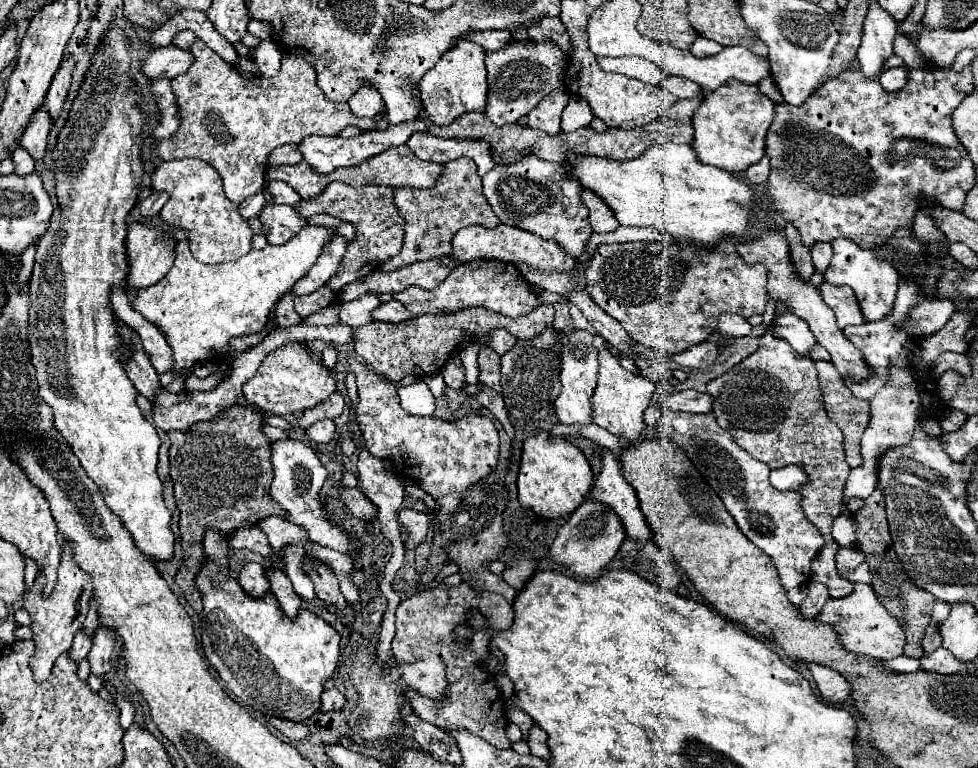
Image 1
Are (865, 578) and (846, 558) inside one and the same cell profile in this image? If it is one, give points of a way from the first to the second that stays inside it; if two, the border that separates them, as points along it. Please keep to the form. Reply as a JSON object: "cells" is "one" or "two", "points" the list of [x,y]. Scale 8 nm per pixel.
{"cells":"two","points":[[841,574],[855,570],[855,568],[858,568],[865,561]]}

